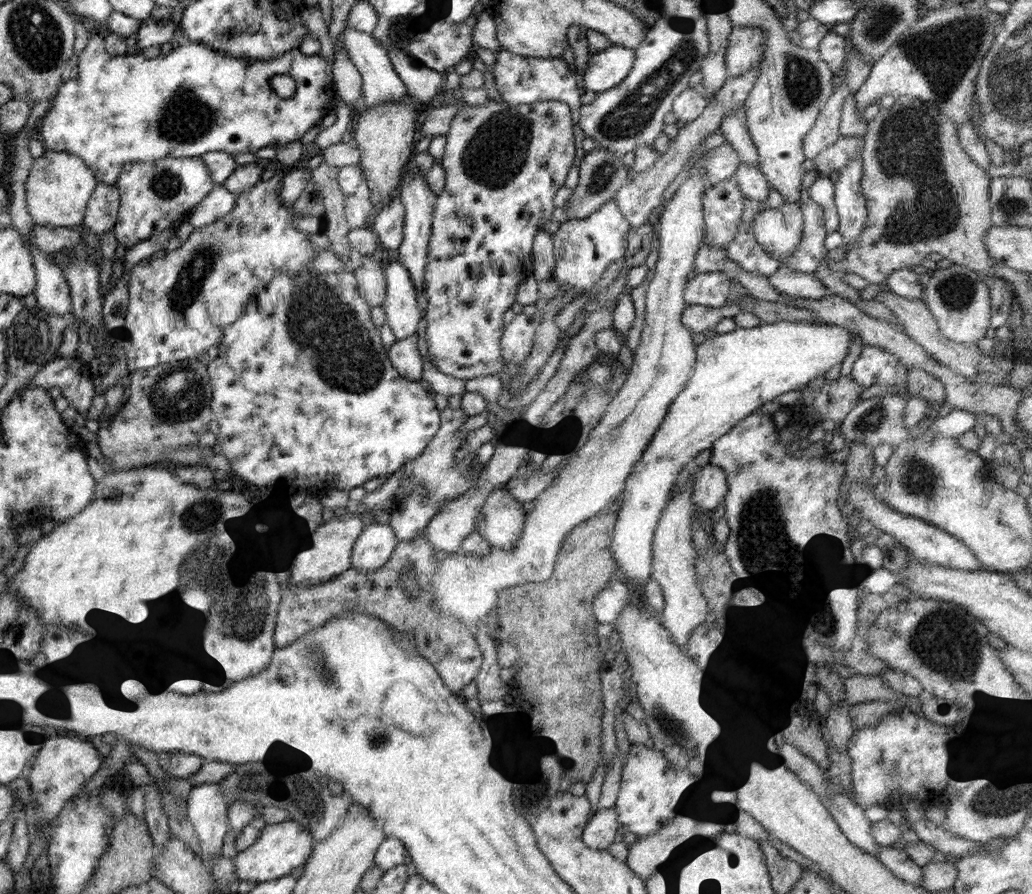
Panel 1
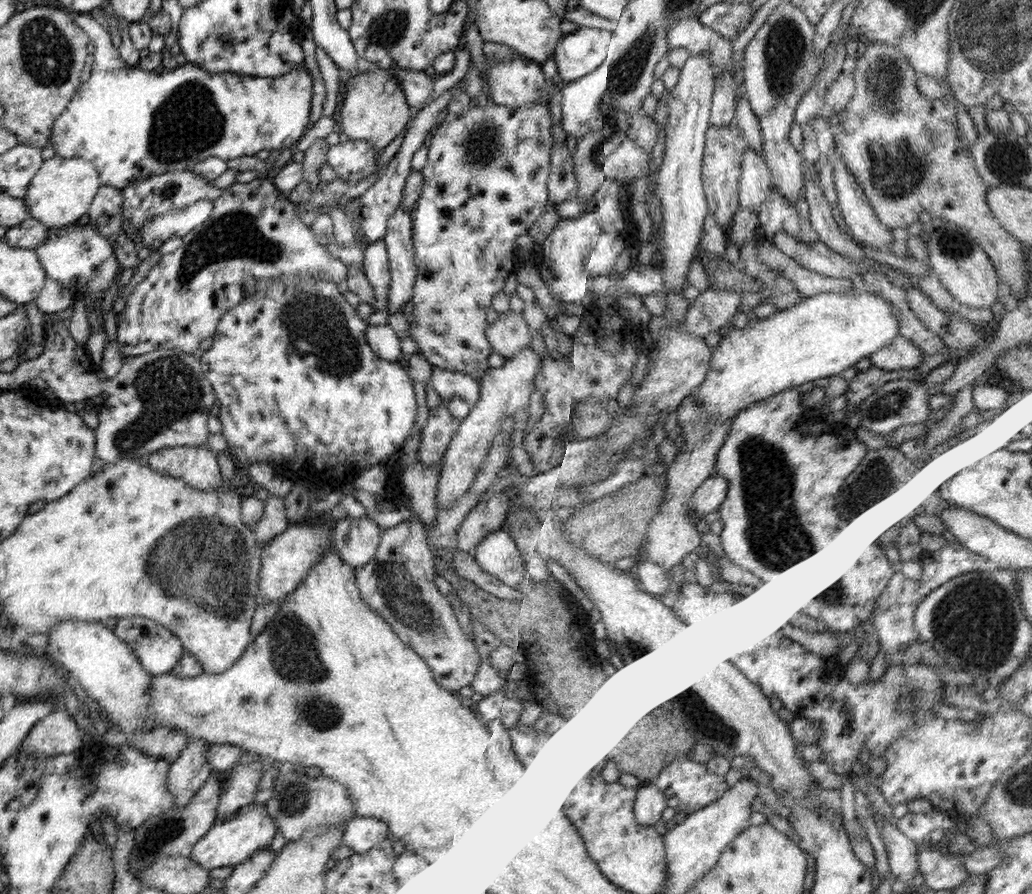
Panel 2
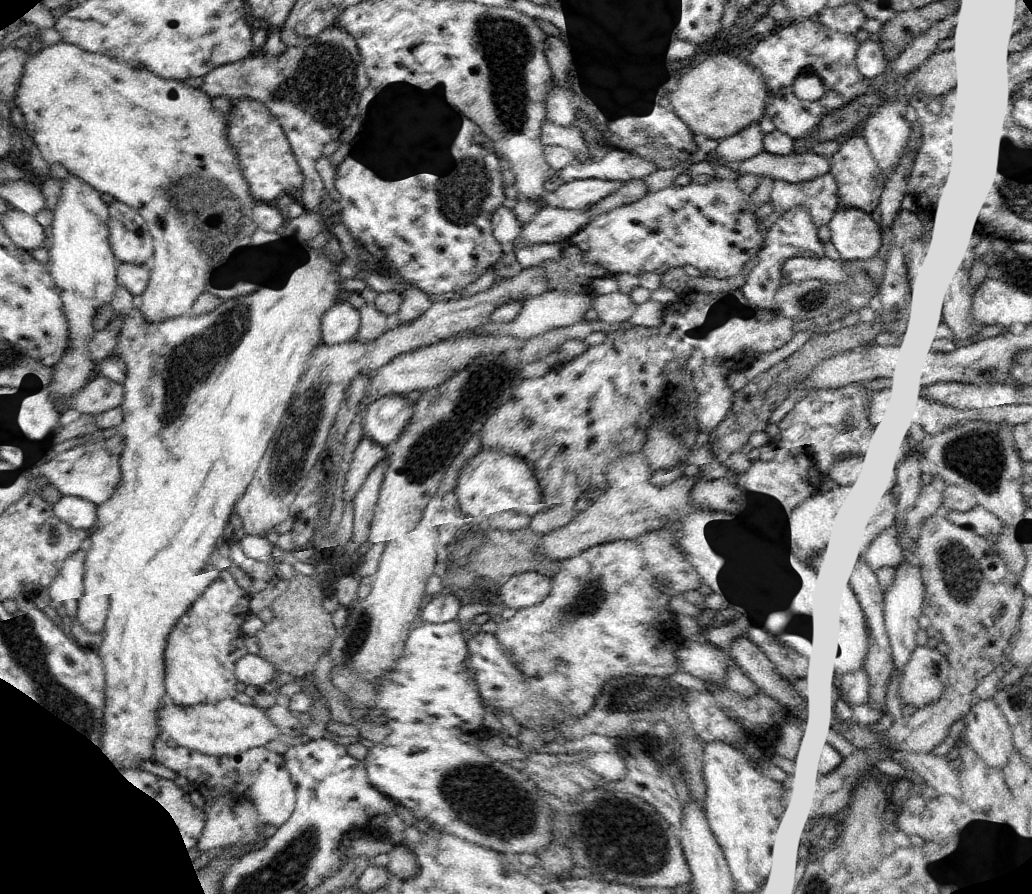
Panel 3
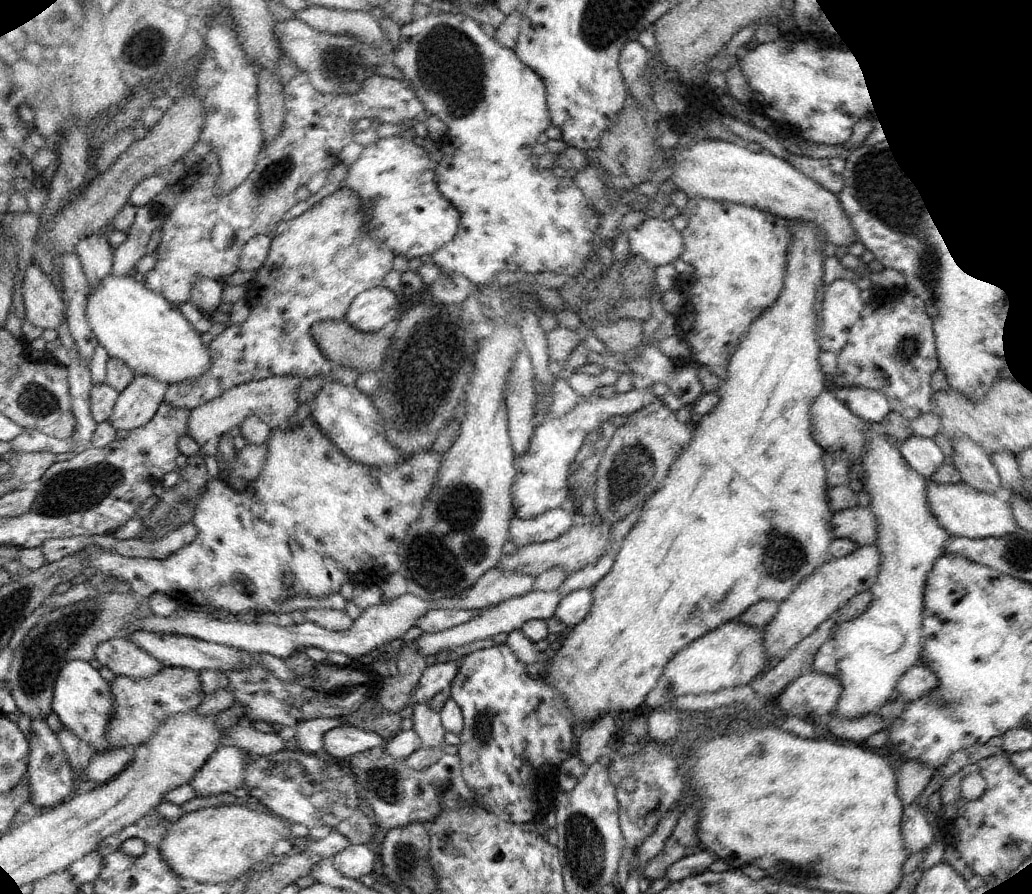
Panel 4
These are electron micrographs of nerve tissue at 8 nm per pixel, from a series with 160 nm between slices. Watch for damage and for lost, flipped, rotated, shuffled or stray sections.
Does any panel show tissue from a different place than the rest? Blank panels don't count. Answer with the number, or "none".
none

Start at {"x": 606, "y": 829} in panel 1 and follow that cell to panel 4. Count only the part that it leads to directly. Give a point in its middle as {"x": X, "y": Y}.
{"x": 655, "y": 241}

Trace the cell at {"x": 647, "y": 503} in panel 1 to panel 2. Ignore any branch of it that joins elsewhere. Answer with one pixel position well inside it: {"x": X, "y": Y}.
{"x": 824, "y": 336}

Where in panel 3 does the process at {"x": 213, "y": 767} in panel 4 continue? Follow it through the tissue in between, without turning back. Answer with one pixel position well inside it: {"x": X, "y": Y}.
{"x": 743, "y": 146}

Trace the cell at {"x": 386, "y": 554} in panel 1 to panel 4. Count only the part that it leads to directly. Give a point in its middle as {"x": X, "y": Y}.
{"x": 572, "y": 609}

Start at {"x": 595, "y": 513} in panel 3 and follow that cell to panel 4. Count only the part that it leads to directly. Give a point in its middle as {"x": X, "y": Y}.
{"x": 276, "y": 400}

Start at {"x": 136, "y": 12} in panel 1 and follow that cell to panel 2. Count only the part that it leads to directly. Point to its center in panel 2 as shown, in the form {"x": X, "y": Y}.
{"x": 132, "y": 0}

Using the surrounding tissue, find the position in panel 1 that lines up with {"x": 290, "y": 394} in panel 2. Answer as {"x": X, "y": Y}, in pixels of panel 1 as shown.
{"x": 307, "y": 408}

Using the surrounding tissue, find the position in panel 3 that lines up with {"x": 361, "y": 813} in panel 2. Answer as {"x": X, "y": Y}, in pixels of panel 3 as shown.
{"x": 96, "y": 502}

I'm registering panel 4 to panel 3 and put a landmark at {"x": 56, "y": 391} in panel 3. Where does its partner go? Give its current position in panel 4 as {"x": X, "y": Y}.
{"x": 923, "y": 530}

